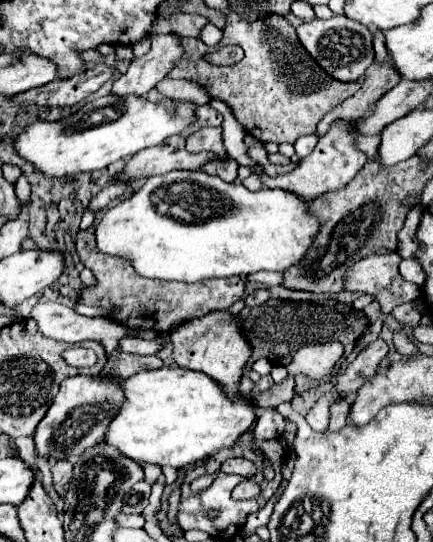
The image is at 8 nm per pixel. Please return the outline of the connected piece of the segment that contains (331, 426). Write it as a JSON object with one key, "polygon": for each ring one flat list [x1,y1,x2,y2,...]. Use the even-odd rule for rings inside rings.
{"polygon":[[338,399,338,401,334,401,332,407,330,407,330,423,328,423,326,431,330,431,330,433,340,431,340,429,346,425,348,413,350,413,350,405,346,403,346,399]]}

